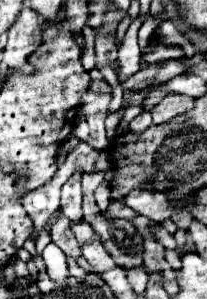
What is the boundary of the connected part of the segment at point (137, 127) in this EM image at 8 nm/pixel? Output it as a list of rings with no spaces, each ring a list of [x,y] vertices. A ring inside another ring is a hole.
[[[142,111],[138,117],[134,117],[134,119],[130,121],[128,131],[130,131],[132,135],[140,135],[140,133],[144,133],[150,125],[152,125],[152,117],[150,117],[150,113],[148,113],[148,111]]]

